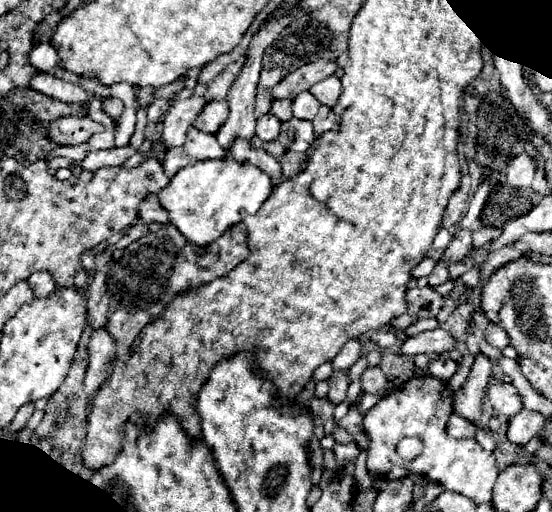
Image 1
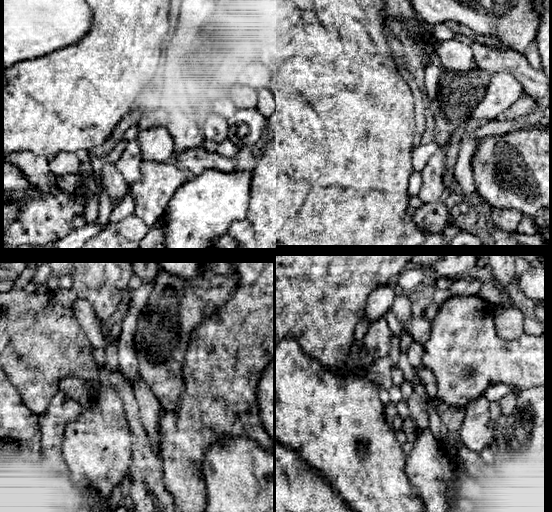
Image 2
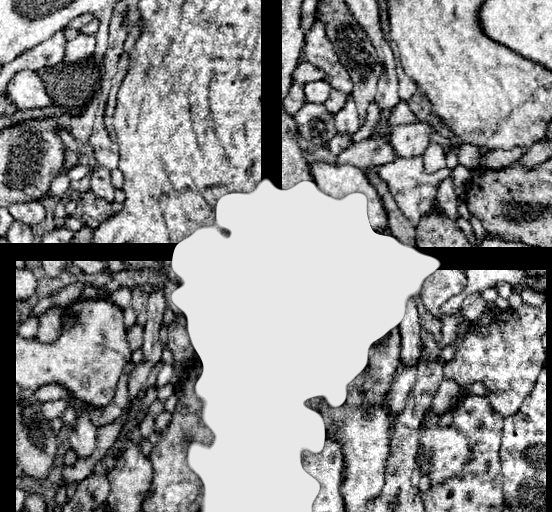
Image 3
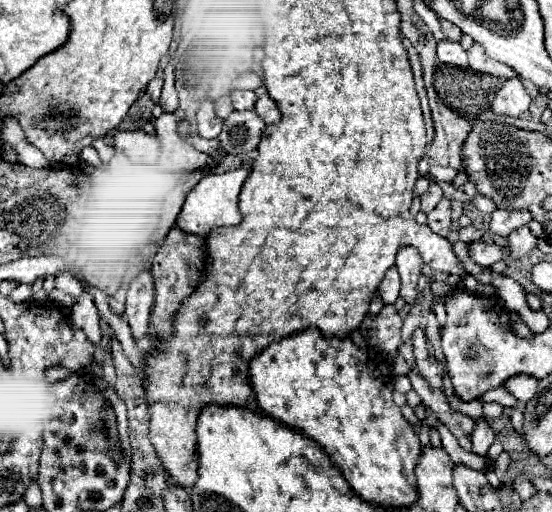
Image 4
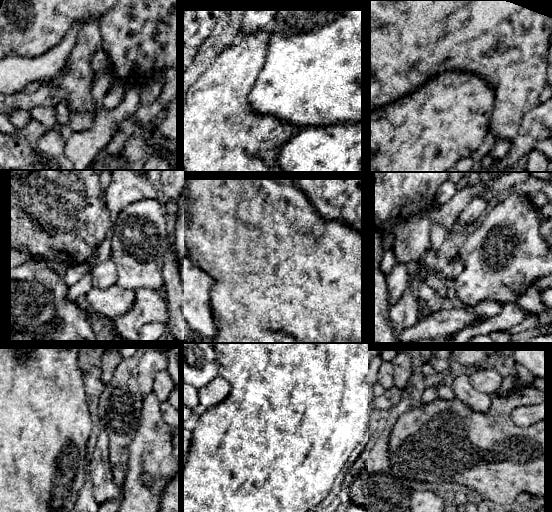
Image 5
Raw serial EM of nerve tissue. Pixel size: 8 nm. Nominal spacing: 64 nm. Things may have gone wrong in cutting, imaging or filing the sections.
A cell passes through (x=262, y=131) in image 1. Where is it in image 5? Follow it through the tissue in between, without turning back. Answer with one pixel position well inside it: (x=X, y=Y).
(x=154, y=359)

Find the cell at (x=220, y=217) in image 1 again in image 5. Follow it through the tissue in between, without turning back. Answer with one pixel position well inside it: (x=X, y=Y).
(x=188, y=289)

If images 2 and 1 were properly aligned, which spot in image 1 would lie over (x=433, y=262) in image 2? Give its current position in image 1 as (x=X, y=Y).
(x=423, y=333)

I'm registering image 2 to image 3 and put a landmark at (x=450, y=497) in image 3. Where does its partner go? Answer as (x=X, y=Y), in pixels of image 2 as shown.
(x=90, y=490)

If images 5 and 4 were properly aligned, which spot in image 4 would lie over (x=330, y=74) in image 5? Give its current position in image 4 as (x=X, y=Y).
(x=260, y=458)

